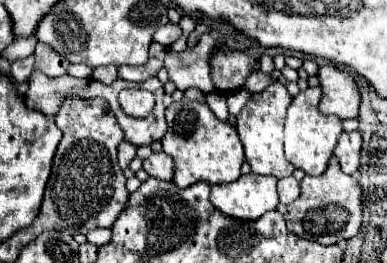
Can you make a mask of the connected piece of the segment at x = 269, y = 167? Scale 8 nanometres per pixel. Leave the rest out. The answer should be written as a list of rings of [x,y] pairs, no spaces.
[[[276,81],[266,91],[254,93],[252,99],[238,113],[236,129],[238,129],[240,141],[244,145],[246,161],[250,163],[252,173],[274,175],[278,179],[292,175],[294,165],[290,161],[286,161],[286,155],[284,155],[284,117],[286,117],[286,109],[288,109],[290,101],[292,101],[292,95],[286,91],[284,83]]]

